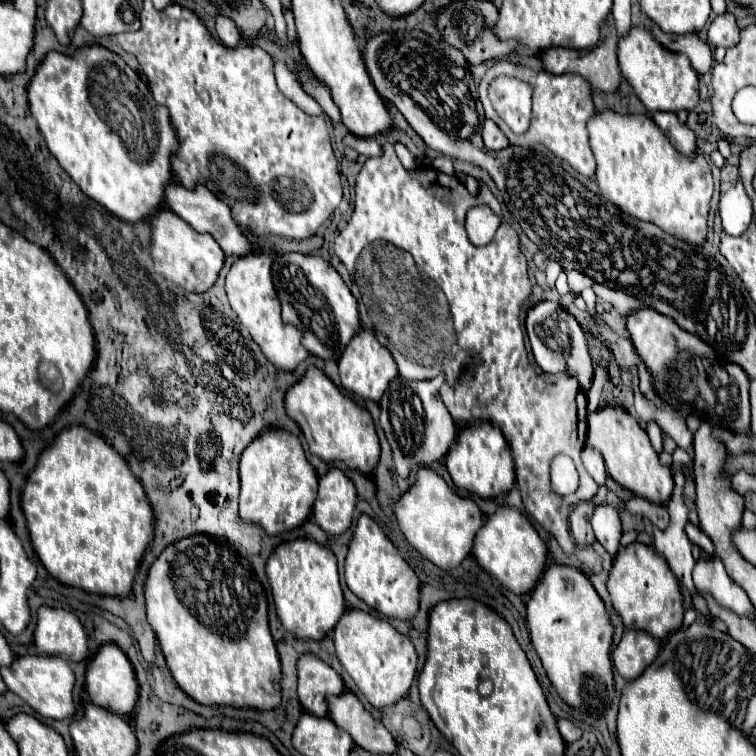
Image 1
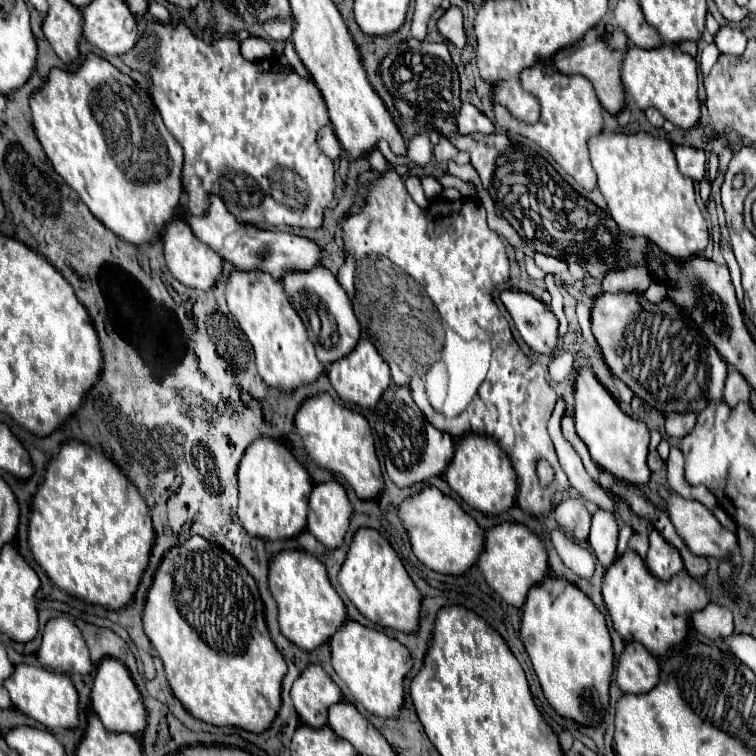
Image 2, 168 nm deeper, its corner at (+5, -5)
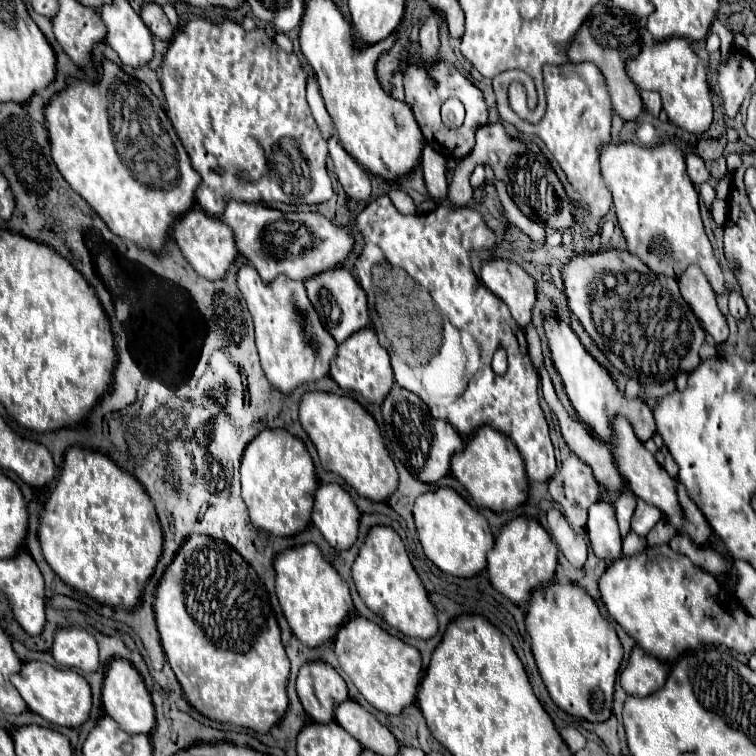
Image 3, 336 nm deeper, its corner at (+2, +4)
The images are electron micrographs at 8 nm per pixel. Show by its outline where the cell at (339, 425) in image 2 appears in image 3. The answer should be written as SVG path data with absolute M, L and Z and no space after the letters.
M309 392L301 400L299 420L317 448L321 466L339 474L359 496L371 502L383 502L397 490L397 468L383 444L373 416L347 396Z

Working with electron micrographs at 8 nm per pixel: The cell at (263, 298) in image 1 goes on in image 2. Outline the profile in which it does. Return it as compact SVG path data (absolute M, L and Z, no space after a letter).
M232 269L224 293L230 313L236 317L254 347L258 373L262 375L266 385L292 391L304 383L312 383L318 379L318 375L324 371L324 365L316 359L314 345L306 335L306 327L302 319L298 319L298 313L290 307L280 281L270 279L270 275L260 269Z

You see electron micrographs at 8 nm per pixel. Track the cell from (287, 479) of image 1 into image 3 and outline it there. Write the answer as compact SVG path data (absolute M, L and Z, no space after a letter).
M263 430L247 448L241 458L241 490L243 500L249 508L249 518L253 526L257 526L263 532L269 532L273 536L295 536L303 532L311 524L311 510L313 510L313 498L319 482L315 476L313 460L305 448L305 444L289 434L287 430Z

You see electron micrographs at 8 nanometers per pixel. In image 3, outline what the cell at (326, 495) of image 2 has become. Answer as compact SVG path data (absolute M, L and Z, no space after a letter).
M321 484L315 492L313 524L335 550L347 550L359 534L361 512L339 484Z

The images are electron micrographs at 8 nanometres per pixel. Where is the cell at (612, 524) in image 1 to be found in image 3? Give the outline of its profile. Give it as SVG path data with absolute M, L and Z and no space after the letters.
M599 500L599 504L593 504L589 508L587 534L597 558L613 562L621 556L621 536L615 520L615 510L611 508L611 504Z

